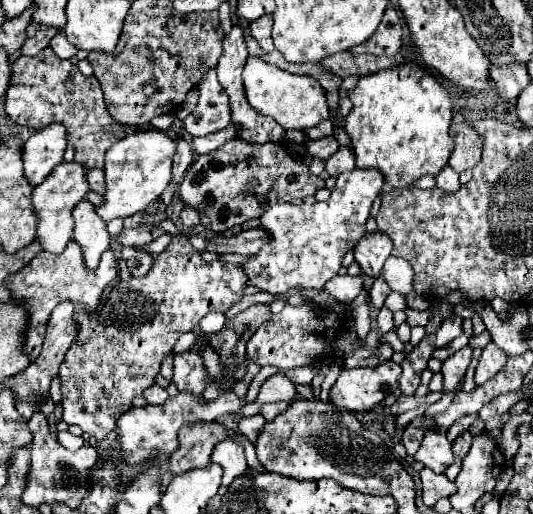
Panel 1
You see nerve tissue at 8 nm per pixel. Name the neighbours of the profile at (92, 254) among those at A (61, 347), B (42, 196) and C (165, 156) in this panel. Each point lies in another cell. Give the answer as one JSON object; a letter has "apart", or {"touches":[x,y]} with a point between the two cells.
{"A":"apart","B":{"touches":[72,217]},"C":{"touches":[99,215]}}

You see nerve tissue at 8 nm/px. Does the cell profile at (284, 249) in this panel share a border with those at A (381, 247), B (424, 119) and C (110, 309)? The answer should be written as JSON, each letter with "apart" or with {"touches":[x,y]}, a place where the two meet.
{"A":{"touches":[359,241]},"B":{"touches":[373,168]},"C":{"touches":[245,274]}}

